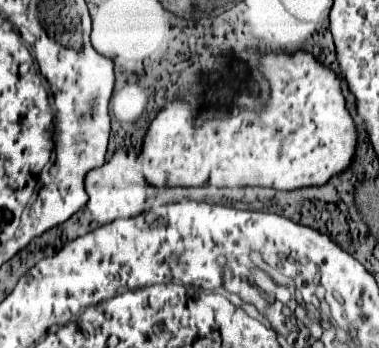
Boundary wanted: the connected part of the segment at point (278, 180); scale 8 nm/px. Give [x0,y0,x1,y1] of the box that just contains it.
[139,51,359,191]

